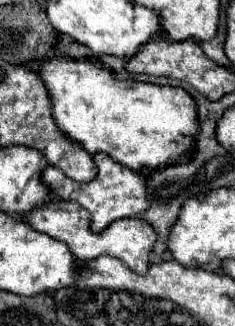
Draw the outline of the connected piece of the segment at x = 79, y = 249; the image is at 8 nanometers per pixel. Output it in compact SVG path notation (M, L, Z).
M50 202L42 208L36 208L28 214L28 224L36 226L38 232L44 232L56 240L62 240L68 244L68 248L74 252L78 260L94 260L98 256L114 256L124 260L136 274L146 274L150 268L150 252L156 244L156 230L152 224L148 224L142 218L122 218L112 222L104 232L94 234L90 230L90 214L76 202Z

